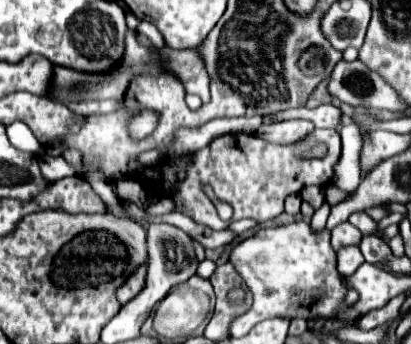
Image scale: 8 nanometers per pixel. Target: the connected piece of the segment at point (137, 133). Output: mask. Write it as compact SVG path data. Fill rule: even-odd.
M140 110L128 120L128 134L134 140L142 140L154 132L154 126L158 126L158 114L150 110Z

